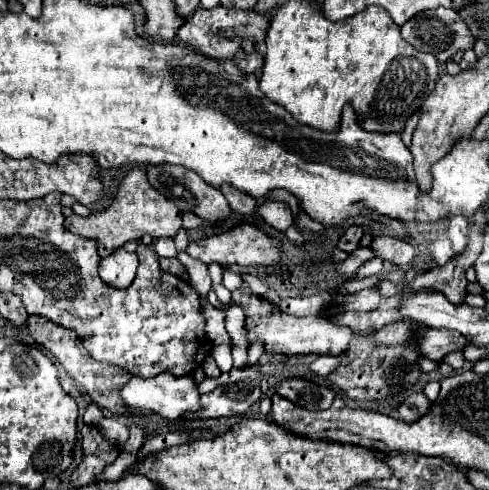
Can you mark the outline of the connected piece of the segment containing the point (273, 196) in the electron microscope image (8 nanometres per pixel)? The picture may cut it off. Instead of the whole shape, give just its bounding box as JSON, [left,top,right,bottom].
[264,190,298,216]

